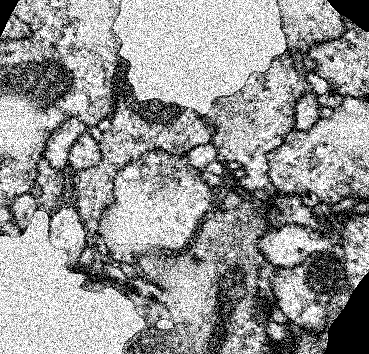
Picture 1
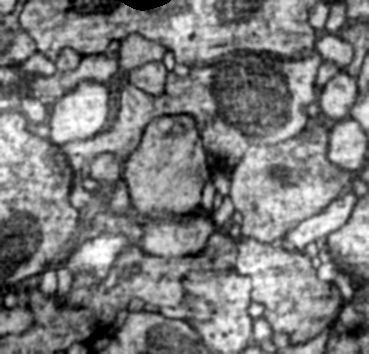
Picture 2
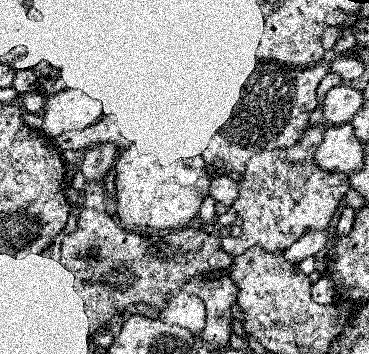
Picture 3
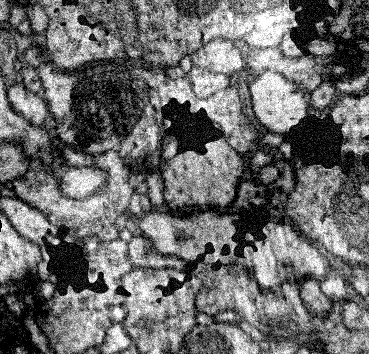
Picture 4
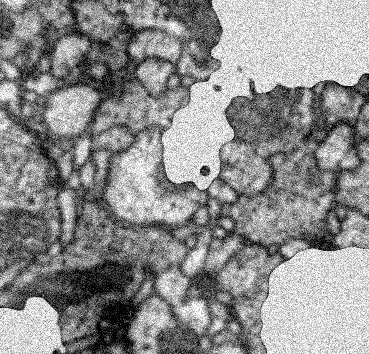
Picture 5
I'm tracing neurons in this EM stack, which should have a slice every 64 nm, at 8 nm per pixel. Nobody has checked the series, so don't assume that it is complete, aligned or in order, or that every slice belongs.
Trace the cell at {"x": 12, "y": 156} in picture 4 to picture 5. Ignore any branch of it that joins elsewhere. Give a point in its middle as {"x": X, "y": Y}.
{"x": 336, "y": 154}

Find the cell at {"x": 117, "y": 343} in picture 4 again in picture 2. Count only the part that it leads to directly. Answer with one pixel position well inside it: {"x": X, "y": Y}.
{"x": 261, "y": 330}

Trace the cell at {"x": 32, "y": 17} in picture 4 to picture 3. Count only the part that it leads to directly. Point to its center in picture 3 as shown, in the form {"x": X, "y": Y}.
{"x": 330, "y": 37}

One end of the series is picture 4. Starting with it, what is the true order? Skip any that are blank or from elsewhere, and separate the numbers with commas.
4, 2, 3, 1, 5

